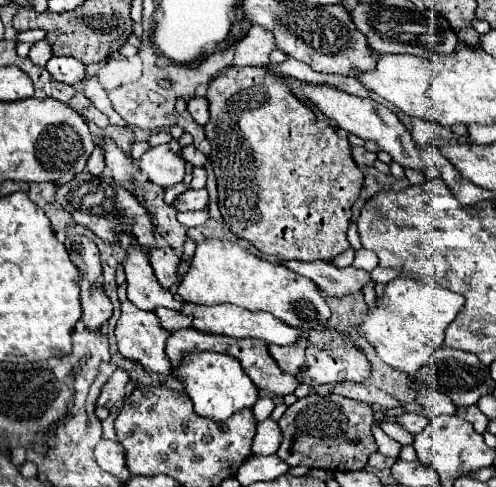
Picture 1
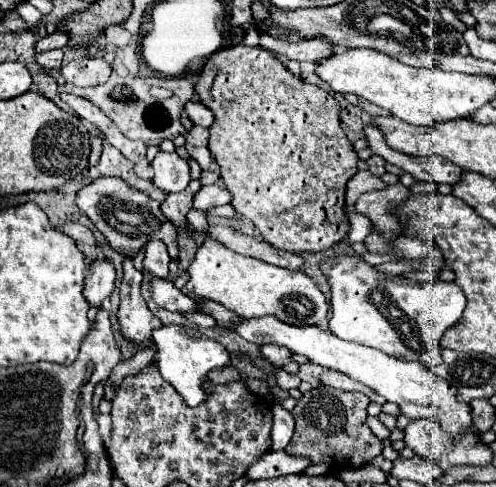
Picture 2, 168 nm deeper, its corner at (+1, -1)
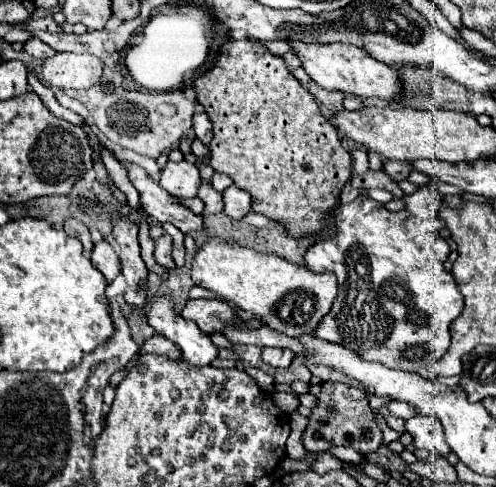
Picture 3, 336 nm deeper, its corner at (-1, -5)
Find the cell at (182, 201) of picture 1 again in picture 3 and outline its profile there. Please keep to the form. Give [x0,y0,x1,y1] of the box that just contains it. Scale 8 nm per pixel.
[222,186,250,220]

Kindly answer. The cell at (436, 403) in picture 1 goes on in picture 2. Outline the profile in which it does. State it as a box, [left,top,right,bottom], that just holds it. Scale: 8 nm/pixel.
[236,316,480,438]

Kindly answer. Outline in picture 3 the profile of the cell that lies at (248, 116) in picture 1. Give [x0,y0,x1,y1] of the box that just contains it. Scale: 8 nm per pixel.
[194,40,352,238]

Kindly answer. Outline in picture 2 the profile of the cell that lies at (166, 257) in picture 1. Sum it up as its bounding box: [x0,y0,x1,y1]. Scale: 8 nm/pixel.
[144,240,170,278]

